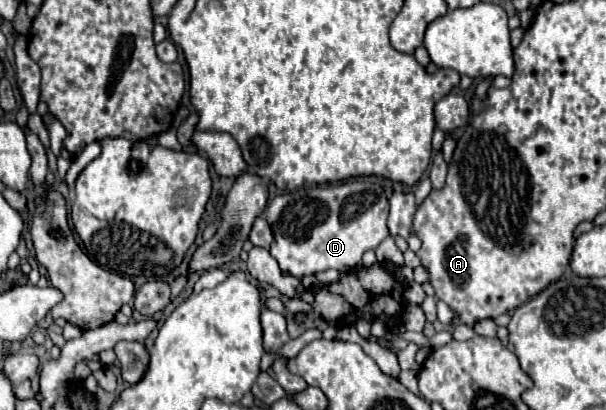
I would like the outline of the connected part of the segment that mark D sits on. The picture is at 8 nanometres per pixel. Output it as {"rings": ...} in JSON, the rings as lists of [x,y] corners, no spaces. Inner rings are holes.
{"rings":[[[347,180],[343,184],[321,184],[321,186],[305,186],[293,192],[285,192],[275,196],[271,204],[265,208],[265,218],[273,230],[271,242],[271,256],[277,260],[281,272],[291,276],[311,276],[317,272],[325,272],[329,268],[349,272],[361,268],[361,256],[365,250],[375,250],[387,236],[387,214],[389,202],[387,196],[377,182],[361,182],[361,180]]]}

